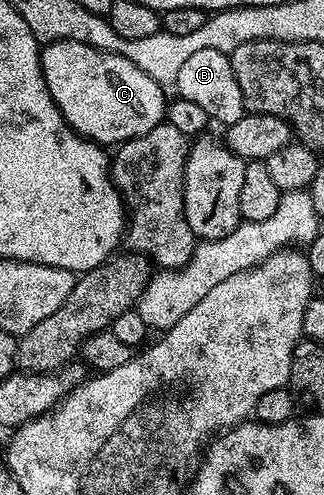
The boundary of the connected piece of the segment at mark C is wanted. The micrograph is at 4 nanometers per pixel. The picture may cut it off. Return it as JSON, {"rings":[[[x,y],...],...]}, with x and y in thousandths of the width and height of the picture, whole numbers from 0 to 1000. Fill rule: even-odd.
{"rings":[[[173,81],[164,89],[136,89],[123,101],[123,131],[142,174],[194,230],[198,244],[228,267],[262,283],[287,283],[312,295],[367,295],[386,283],[426,279],[500,248],[512,234],[509,180],[463,149],[438,149],[414,125],[377,117],[318,97],[293,97],[225,81]]]}

